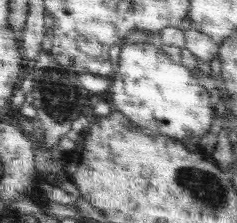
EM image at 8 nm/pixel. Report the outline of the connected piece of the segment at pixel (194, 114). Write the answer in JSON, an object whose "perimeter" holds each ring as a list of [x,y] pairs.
{"perimeter":[[[147,42],[121,44],[118,64],[109,89],[112,109],[129,117],[133,124],[176,141],[192,136],[202,138],[210,132],[214,114],[209,102],[211,92],[200,86],[185,65],[174,62],[160,47]]]}

